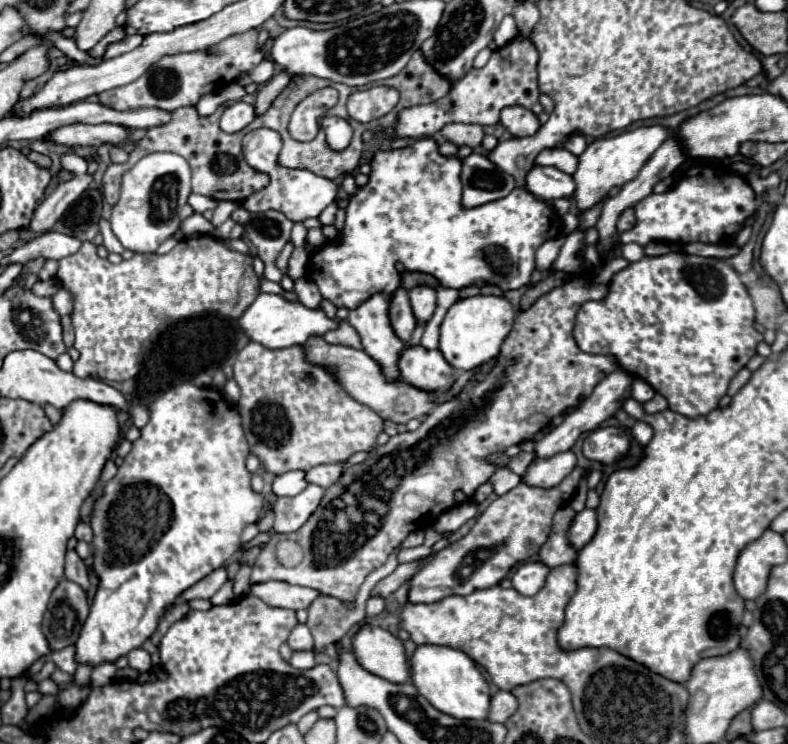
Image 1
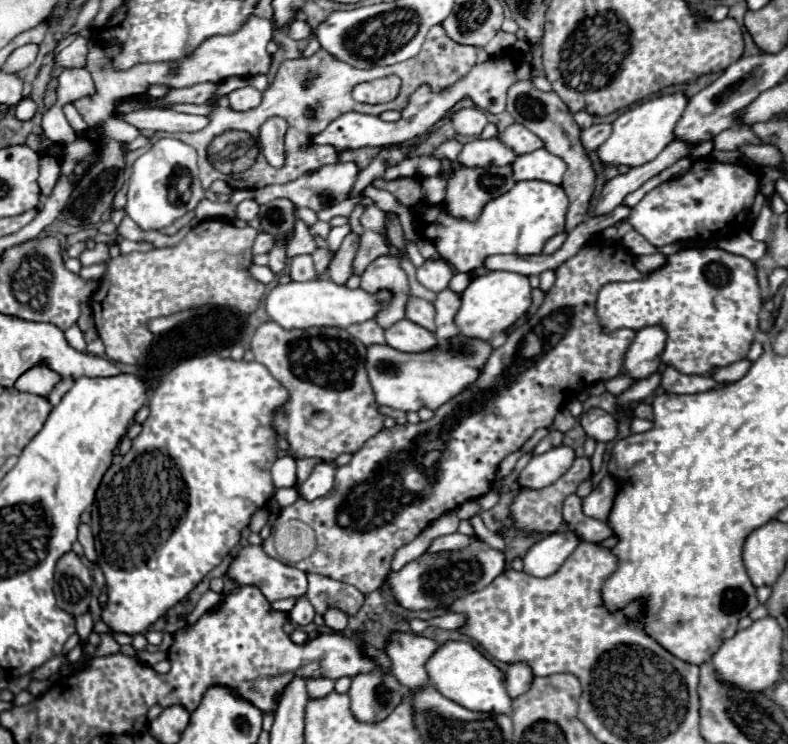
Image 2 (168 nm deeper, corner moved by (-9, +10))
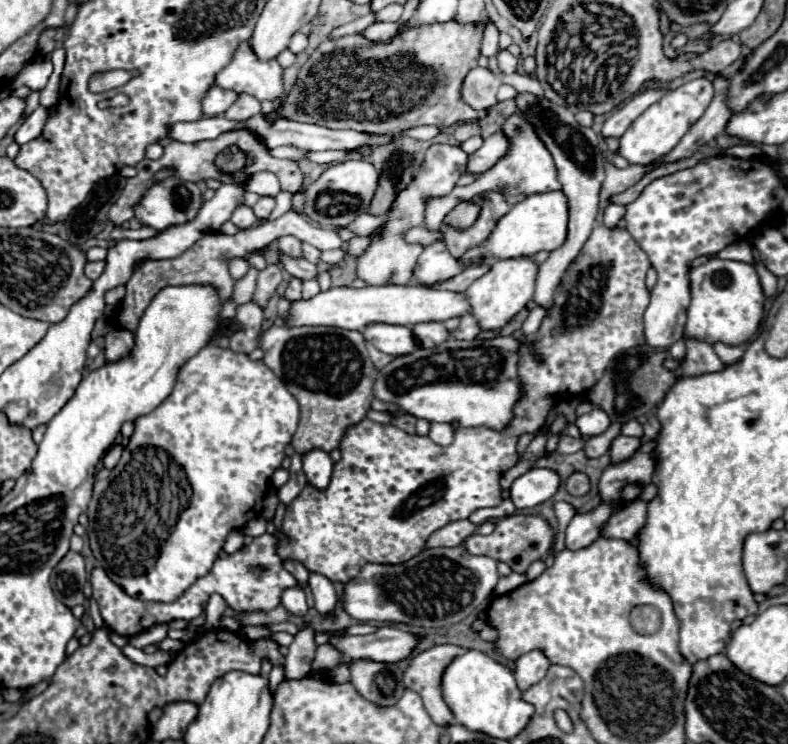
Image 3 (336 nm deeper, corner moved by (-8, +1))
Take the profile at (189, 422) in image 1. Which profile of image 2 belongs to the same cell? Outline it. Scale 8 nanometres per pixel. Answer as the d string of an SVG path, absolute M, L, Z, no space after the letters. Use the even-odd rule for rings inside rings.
M216 353L204 355L204 357L192 357L182 363L178 363L158 385L158 389L152 393L148 409L150 415L142 423L140 435L132 441L132 449L122 457L118 465L112 465L106 473L104 479L96 491L96 499L92 503L92 533L96 539L96 553L98 553L98 563L104 571L106 585L108 585L108 605L102 609L102 621L110 625L118 633L128 633L128 635L138 635L144 633L156 619L160 619L168 609L178 605L202 579L206 573L210 573L216 565L222 563L224 557L230 555L234 545L240 541L240 531L248 527L250 517L256 509L266 505L266 501L274 495L274 485L270 477L270 467L278 457L278 433L272 427L274 413L288 401L288 389L276 381L270 371L256 361L234 361L234 359L224 359Z

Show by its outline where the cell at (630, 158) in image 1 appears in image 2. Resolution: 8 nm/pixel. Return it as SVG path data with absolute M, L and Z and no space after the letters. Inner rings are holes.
M674 91L630 107L614 121L612 135L606 139L606 143L598 147L600 161L604 165L628 165L628 167L652 161L674 139L674 127L680 121L686 105L688 105L686 93Z

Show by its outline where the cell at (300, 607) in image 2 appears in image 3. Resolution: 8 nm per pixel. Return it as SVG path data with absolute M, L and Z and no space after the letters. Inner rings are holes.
M287 588L287 592L283 592L283 596L281 596L281 604L293 616L305 616L309 610L303 588Z

